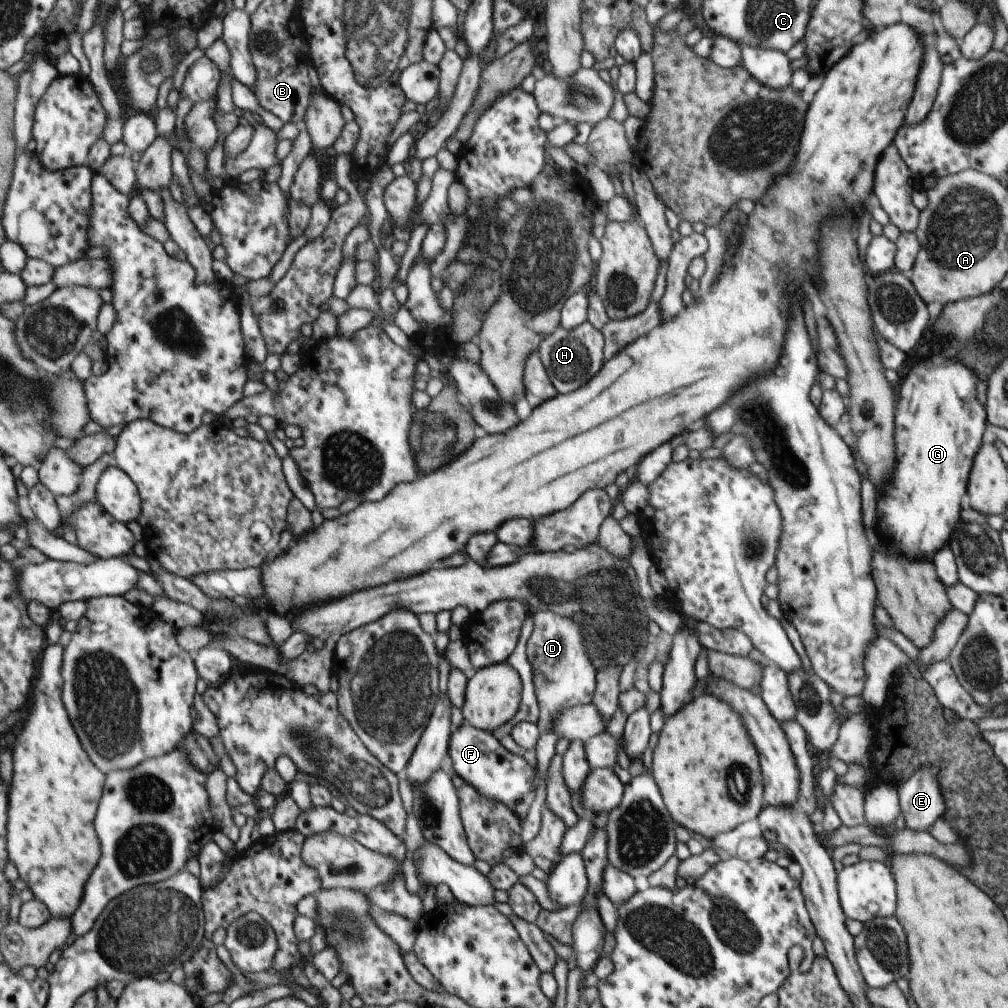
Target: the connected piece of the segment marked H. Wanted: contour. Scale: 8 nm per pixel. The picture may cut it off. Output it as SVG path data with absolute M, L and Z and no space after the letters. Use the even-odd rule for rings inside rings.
M586 321L570 330L562 326L556 327L550 336L539 342L537 351L554 388L558 392L572 392L572 390L580 388L582 384L586 384L592 376L598 374L598 370L604 364L604 347L604 335L597 328L594 328L590 321ZM588 364L590 364L592 376L588 376Z

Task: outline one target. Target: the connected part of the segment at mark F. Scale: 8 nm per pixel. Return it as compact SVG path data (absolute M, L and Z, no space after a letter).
M464 722L450 737L449 764L466 783L477 788L486 798L507 804L515 808L519 800L529 800L534 786L536 769L532 768L524 757L508 751L491 732L473 727Z

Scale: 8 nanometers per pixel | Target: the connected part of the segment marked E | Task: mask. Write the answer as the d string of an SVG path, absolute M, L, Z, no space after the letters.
M938 767L918 768L900 788L899 805L906 827L927 831L930 825L945 813L945 800L938 778Z

